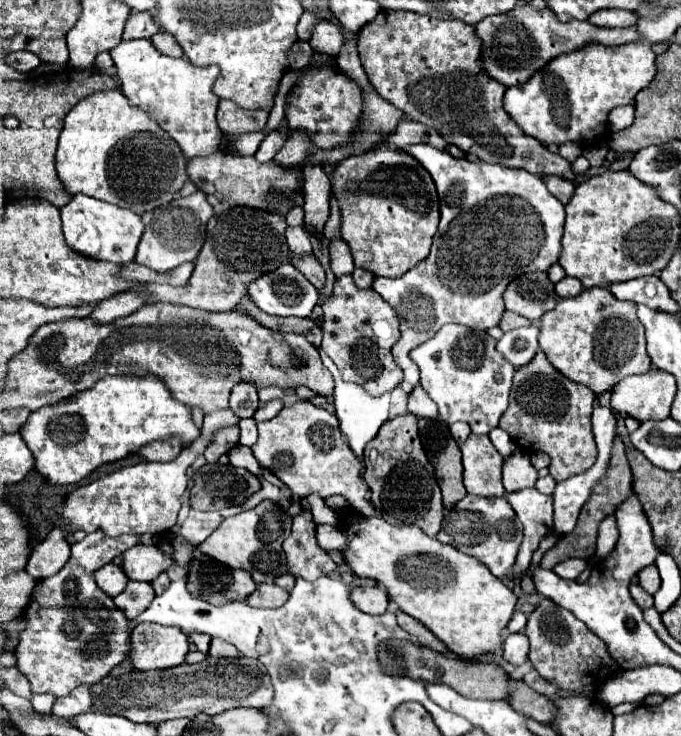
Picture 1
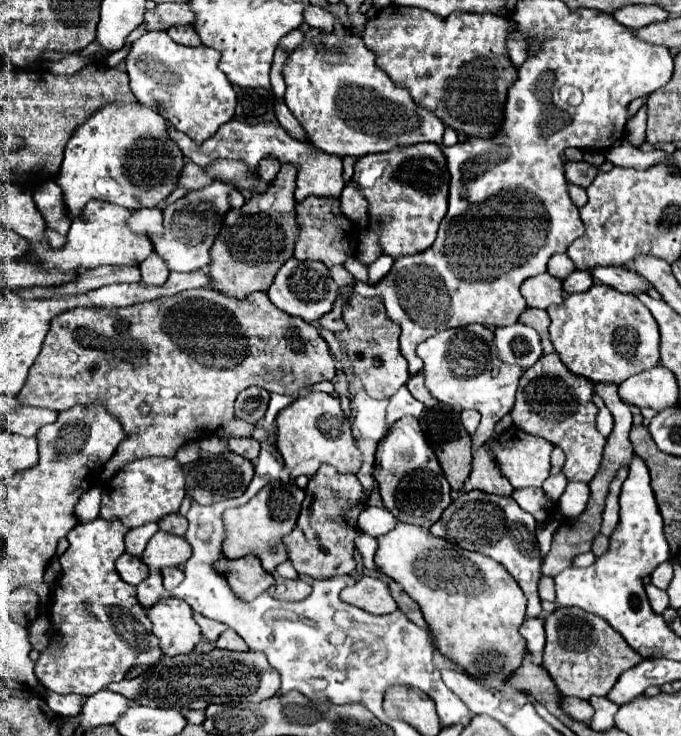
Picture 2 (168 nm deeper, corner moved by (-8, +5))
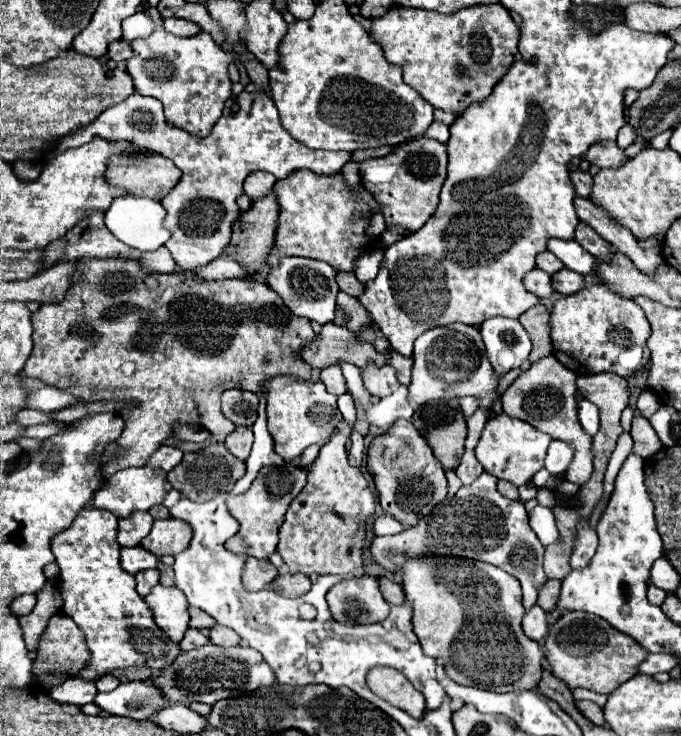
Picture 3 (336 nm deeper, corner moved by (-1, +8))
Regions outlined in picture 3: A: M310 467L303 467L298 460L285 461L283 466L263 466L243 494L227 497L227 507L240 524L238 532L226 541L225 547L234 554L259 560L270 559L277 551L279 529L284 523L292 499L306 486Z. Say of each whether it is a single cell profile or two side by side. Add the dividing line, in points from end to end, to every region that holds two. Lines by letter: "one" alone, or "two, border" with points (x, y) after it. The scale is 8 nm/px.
A: one

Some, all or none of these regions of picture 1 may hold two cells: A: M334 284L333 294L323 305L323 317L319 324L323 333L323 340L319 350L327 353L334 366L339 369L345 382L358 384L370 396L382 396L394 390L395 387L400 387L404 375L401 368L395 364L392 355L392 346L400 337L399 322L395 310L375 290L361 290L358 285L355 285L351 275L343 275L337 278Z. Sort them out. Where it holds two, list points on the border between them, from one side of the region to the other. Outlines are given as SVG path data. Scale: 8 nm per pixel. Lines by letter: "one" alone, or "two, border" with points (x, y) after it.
A: one

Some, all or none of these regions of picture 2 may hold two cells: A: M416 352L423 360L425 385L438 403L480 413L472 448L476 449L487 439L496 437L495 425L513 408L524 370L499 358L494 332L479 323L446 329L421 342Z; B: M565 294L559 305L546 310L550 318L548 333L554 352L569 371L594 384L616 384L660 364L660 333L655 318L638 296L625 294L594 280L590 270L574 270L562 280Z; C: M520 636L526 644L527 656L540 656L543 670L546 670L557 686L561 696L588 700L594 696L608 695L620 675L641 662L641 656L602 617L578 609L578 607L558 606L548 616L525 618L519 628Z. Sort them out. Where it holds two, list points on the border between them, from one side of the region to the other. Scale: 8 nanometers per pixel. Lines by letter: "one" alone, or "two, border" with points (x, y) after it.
A: one
B: two, border (595, 281), (587, 290), (567, 293), (565, 295)
C: two, border (543, 617), (545, 643), (540, 656)

